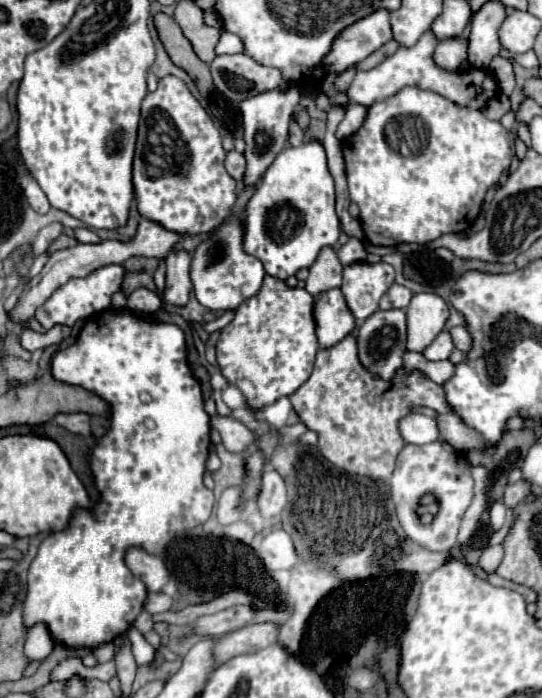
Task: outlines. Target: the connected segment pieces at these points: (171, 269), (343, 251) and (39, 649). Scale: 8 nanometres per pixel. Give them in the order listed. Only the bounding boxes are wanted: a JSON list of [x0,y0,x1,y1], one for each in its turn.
[[163,252,191,306],[337,238,367,266],[25,624,55,664]]

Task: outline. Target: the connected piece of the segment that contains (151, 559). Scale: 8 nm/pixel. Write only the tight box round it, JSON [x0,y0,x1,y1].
[125,546,169,592]

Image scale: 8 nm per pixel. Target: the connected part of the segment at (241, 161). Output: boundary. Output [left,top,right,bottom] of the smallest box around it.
[225,150,245,182]

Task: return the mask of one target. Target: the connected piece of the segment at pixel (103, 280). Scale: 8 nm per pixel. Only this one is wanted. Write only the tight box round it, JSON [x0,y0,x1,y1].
[35,264,125,330]

